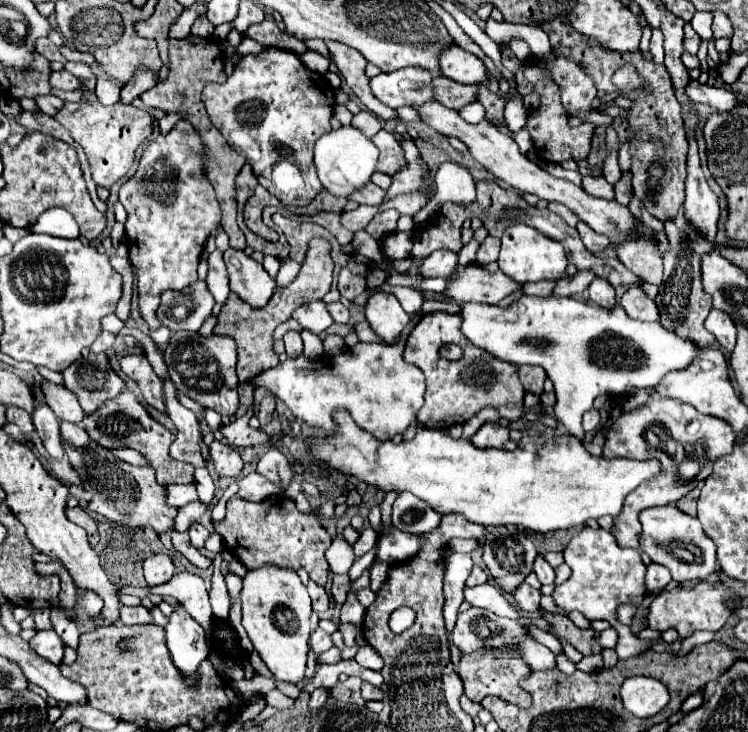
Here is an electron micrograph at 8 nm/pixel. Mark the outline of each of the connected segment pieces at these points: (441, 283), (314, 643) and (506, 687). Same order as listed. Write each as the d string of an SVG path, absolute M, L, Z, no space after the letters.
M450 277L448 279L424 279L422 285L420 285L420 291L438 291L438 293L442 293L442 291L446 291L448 283L450 283Z
M316 629L316 631L312 633L312 637L310 637L310 647L312 647L314 655L318 657L320 653L324 653L326 649L330 649L330 647L332 647L332 639L330 639L330 635L328 635L326 631Z
M482 649L482 651L462 655L458 663L458 673L464 681L464 693L472 701L482 701L488 695L496 695L524 709L532 705L530 693L520 687L520 681L530 677L532 669L528 667L528 663L524 663L524 657L518 649Z

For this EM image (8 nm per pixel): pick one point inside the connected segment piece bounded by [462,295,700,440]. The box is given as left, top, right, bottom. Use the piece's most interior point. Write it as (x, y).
(563, 335)

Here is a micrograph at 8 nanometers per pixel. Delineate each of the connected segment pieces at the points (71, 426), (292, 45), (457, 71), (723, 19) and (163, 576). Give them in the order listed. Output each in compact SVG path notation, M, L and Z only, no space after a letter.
M60 421L60 431L62 431L62 439L70 445L76 445L76 447L86 447L88 445L88 433L76 425L76 423L68 423L68 421Z
M262 21L262 23L254 23L248 27L248 31L244 33L250 39L256 39L258 43L266 45L266 47L278 47L278 49L286 49L292 51L296 55L304 55L308 51L306 43L288 35L284 29L280 29L274 21Z
M458 45L446 47L440 53L440 71L444 77L448 77L456 83L488 85L488 71L486 71L482 59L468 53L466 49L462 49Z
M714 11L712 13L714 15L714 23L712 23L712 31L714 31L714 41L716 39L732 39L732 25L730 25L730 19L724 15L724 13L720 13L720 11Z
M152 555L144 561L144 577L150 587L170 581L174 575L174 563L168 555Z

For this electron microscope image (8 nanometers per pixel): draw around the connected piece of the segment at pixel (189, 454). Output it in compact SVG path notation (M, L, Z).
M164 379L162 383L164 383L166 413L178 429L176 439L170 447L170 455L178 461L192 463L194 467L204 467L204 461L202 461L202 455L200 455L200 445L198 445L198 441L200 441L198 421L196 421L192 411L188 411L184 405L180 405L172 379Z

